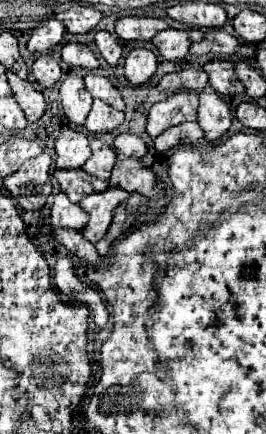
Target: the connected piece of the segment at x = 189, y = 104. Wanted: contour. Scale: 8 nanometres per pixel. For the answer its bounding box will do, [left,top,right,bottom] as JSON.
[147,93,199,137]

